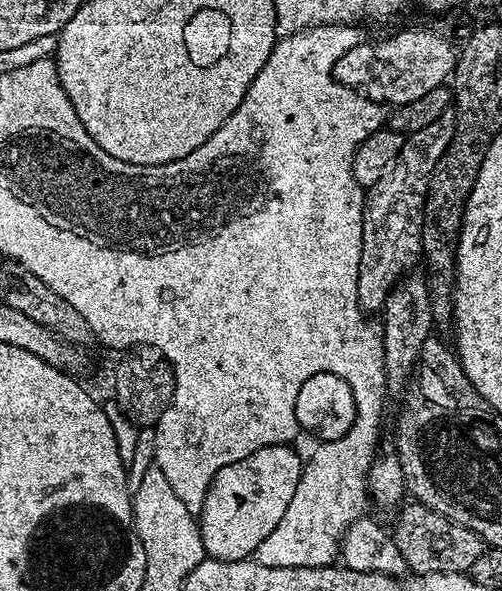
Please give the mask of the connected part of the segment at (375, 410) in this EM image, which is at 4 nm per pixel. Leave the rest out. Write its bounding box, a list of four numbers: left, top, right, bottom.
[255,313,387,567]

